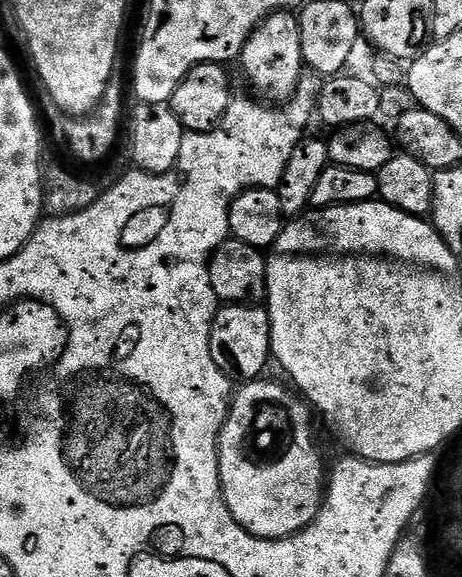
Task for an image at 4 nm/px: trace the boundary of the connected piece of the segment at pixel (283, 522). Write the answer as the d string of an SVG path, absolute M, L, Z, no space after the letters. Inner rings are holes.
M268 378L243 384L232 396L228 420L220 430L220 488L234 521L254 538L290 539L303 527L309 527L320 511L326 498L326 463L324 467L316 452L316 443L312 440L313 416L305 400Z

